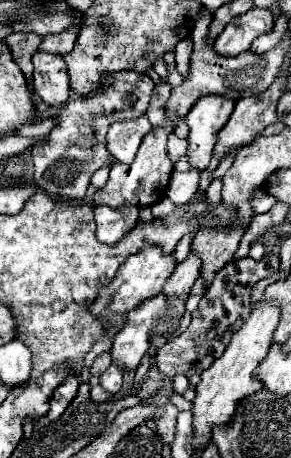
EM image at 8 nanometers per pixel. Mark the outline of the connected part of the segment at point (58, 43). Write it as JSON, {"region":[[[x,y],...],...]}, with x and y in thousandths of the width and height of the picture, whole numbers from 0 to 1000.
{"region":[[[234,63],[206,76],[165,76],[134,100],[137,111],[179,116],[186,120],[234,120],[261,94],[261,63]]]}

